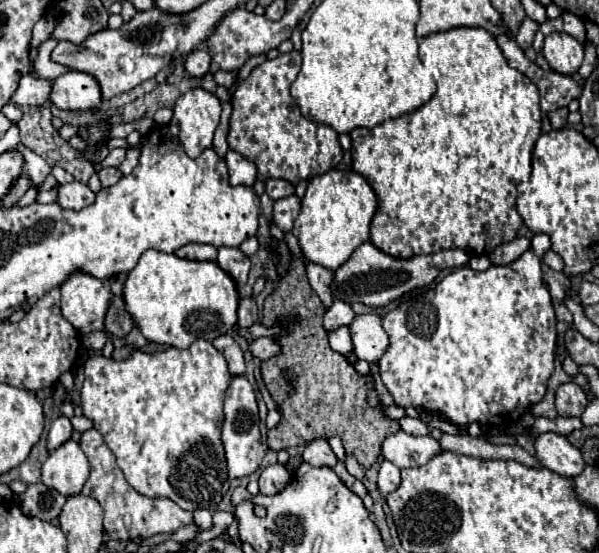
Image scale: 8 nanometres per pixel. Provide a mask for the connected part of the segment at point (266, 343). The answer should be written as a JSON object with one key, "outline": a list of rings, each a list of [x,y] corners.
{"outline":[[[259,337],[259,339],[249,343],[249,351],[257,359],[269,359],[269,357],[279,353],[279,345],[273,343],[269,337]]]}

